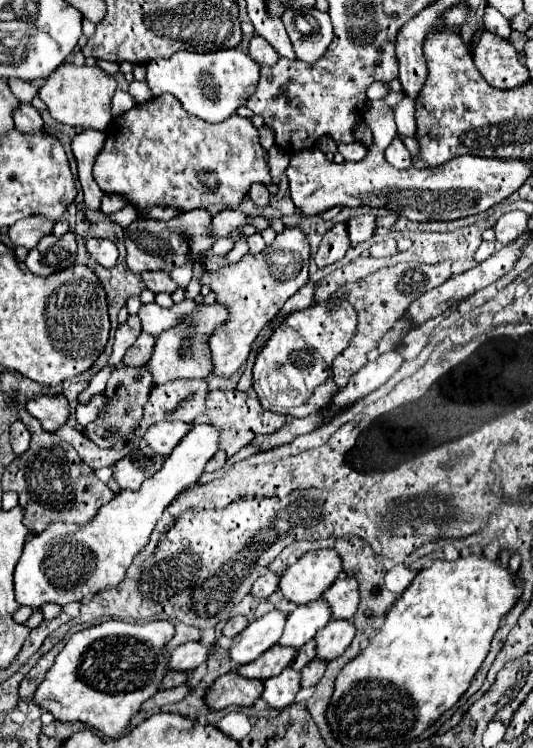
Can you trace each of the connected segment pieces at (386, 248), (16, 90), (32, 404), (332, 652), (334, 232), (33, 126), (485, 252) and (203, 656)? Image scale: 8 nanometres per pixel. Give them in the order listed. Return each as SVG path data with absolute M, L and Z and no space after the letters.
M386 239L386 241L380 241L380 243L376 243L376 245L370 247L372 257L390 257L396 251L398 249L396 249L396 241L394 239Z
M8 81L12 93L20 99L20 103L32 103L32 99L36 97L38 89L34 83L28 83L28 81Z
M38 395L26 403L26 409L42 423L46 431L56 431L62 427L70 415L64 395Z
M332 619L324 629L314 635L316 641L316 655L324 661L332 661L344 653L344 649L352 643L356 633L354 623Z
M338 223L324 235L324 239L314 255L314 263L318 267L332 265L332 263L340 261L348 249L350 249L350 241L348 241L348 235L344 231L344 223Z
M20 105L20 109L16 109L14 113L14 123L16 129L22 133L38 133L44 129L44 121L40 117L40 113L32 107L32 105Z
M483 240L474 255L474 260L480 263L490 257L494 252L495 244Z
M198 641L196 643L184 643L180 647L176 647L168 659L168 667L176 669L176 671L190 671L196 669L200 663L204 663L208 659L210 649L202 647Z

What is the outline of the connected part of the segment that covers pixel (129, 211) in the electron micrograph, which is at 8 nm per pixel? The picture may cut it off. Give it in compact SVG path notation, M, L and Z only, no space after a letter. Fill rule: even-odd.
M126 205L124 209L120 209L114 215L110 215L110 219L116 221L118 225L126 225L128 221L134 221L136 217L138 217L138 213L136 213L136 207L134 205Z

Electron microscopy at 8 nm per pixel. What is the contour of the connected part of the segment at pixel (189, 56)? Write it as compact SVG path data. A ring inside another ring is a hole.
M222 49L216 53L178 51L170 59L154 59L148 63L146 85L154 97L170 93L182 103L186 113L208 123L220 123L248 101L256 89L258 77L260 65L240 49Z

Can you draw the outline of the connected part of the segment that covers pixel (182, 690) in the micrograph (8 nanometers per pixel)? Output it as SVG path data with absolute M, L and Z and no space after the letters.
M180 685L176 689L164 689L164 691L158 691L154 697L150 697L148 701L142 703L142 711L150 711L150 709L158 709L162 705L168 705L168 703L178 703L186 697L188 693L188 685Z

